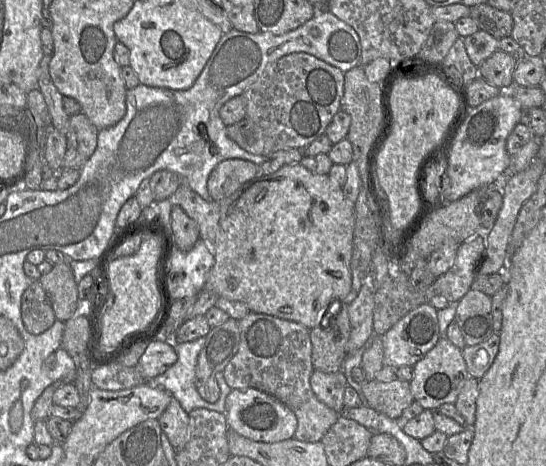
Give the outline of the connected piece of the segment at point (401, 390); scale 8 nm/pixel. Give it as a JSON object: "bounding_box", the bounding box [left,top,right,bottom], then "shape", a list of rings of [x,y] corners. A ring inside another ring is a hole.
{"bounding_box":[361,379,414,421],"shape":[[[376,379],[361,384],[363,404],[399,421],[403,411],[414,402],[410,382],[395,379],[380,382]]]}

